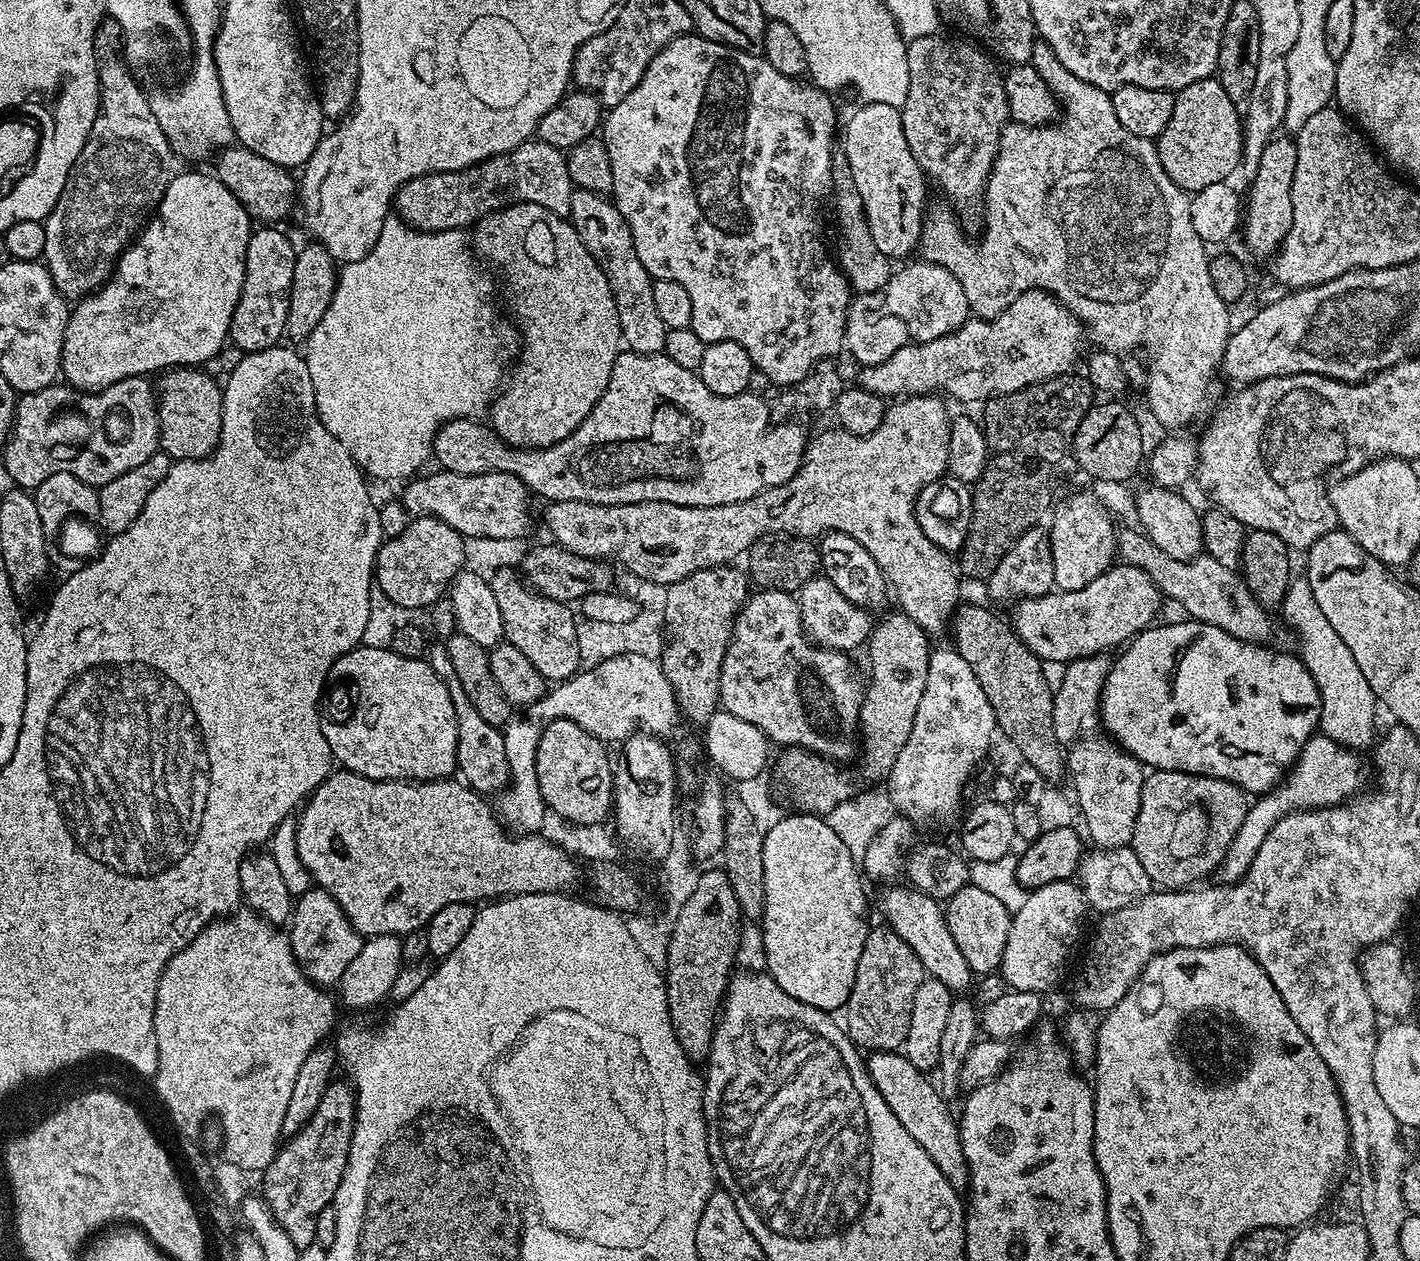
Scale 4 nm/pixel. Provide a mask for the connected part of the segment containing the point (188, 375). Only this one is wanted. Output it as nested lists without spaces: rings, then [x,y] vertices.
[[[177,366],[167,369],[159,377],[154,395],[156,402],[156,425],[160,428],[159,451],[178,460],[200,460],[216,449],[216,441],[222,430],[221,385],[200,366]]]

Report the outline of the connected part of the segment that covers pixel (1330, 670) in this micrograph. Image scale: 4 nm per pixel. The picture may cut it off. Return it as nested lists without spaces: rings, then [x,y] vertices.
[[[1295,577],[1290,582],[1280,607],[1280,613],[1296,634],[1298,655],[1310,670],[1319,688],[1319,731],[1329,736],[1334,742],[1344,744],[1353,750],[1361,750],[1360,748],[1366,747],[1368,743],[1371,745],[1373,743],[1372,731],[1376,728],[1378,701],[1370,690],[1370,682],[1362,678],[1362,670],[1358,662],[1354,662],[1354,654],[1350,654],[1346,642],[1338,638],[1334,626],[1330,625],[1326,614],[1319,609],[1307,577]]]

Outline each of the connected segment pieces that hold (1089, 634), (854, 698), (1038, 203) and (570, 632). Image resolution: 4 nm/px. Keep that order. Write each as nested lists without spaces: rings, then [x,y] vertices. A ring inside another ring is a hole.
[[[1120,562],[1098,574],[1082,590],[1053,590],[1044,596],[1027,596],[1015,605],[1016,613],[1010,616],[1010,623],[1039,660],[1064,666],[1084,656],[1107,653],[1107,648],[1131,641],[1137,632],[1143,632],[1157,619],[1160,603],[1160,591],[1150,574],[1138,566]]]
[[[776,588],[756,590],[736,615],[732,627],[732,641],[728,643],[726,658],[722,662],[720,675],[720,702],[722,708],[742,722],[753,723],[765,733],[773,745],[789,748],[805,748],[833,762],[845,762],[858,752],[860,707],[866,695],[865,685],[860,685],[847,651],[836,651],[821,647],[809,639],[804,631],[800,601],[791,592],[779,592]],[[804,668],[808,668],[808,688],[800,688],[804,680]],[[828,688],[836,688],[836,704],[828,704]]]
[[[1037,42],[1032,51],[1032,59],[1030,63],[1036,67],[1038,74],[1042,74],[1042,78],[1050,86],[1050,90],[1057,98],[1058,108],[1062,115],[1055,122],[1044,125],[1043,128],[1031,128],[1025,124],[1017,124],[1009,122],[1005,124],[1002,134],[1000,135],[1000,149],[996,155],[996,161],[992,167],[992,172],[988,175],[988,184],[984,188],[984,227],[980,241],[975,244],[975,239],[969,238],[964,229],[961,228],[959,220],[956,219],[956,213],[952,211],[951,207],[943,206],[944,208],[929,207],[924,213],[924,225],[920,231],[920,242],[918,245],[918,256],[921,261],[929,264],[937,264],[946,270],[950,270],[950,274],[954,274],[954,278],[958,278],[958,282],[962,282],[962,290],[966,290],[966,302],[968,303],[968,311],[973,317],[981,320],[993,320],[998,314],[1002,314],[1002,310],[1006,310],[1006,306],[1010,306],[1010,302],[1018,299],[1023,292],[1028,292],[1032,288],[1038,288],[1041,292],[1048,292],[1060,304],[1067,306],[1073,314],[1079,319],[1080,323],[1084,325],[1087,335],[1090,340],[1093,340],[1097,349],[1104,349],[1107,352],[1115,354],[1125,354],[1124,352],[1132,352],[1135,348],[1144,348],[1144,352],[1148,355],[1148,408],[1152,411],[1152,416],[1161,424],[1162,427],[1168,428],[1164,430],[1180,430],[1183,424],[1188,424],[1200,412],[1200,407],[1204,404],[1204,399],[1208,396],[1208,387],[1212,384],[1212,375],[1218,372],[1224,358],[1224,348],[1228,344],[1230,335],[1230,327],[1228,328],[1228,312],[1225,302],[1222,298],[1218,298],[1218,294],[1214,291],[1214,282],[1210,282],[1210,270],[1208,269],[1208,262],[1210,259],[1209,249],[1206,247],[1202,238],[1198,238],[1198,230],[1194,230],[1194,222],[1190,222],[1190,206],[1192,201],[1189,193],[1180,188],[1174,181],[1172,181],[1166,174],[1166,170],[1162,166],[1162,162],[1156,153],[1156,146],[1153,141],[1146,138],[1138,138],[1138,134],[1130,134],[1130,130],[1126,130],[1126,126],[1122,126],[1122,122],[1118,122],[1118,114],[1114,114],[1114,106],[1112,105],[1112,97],[1107,92],[1103,92],[1098,86],[1090,86],[1090,82],[1082,82],[1082,78],[1074,78],[1074,74],[1070,74],[1070,70],[1066,70],[1066,66],[1062,66],[1062,62],[1058,62],[1058,58],[1054,58],[1054,50],[1048,44]]]
[[[511,567],[491,573],[490,583],[498,610],[502,610],[504,640],[522,650],[530,658],[530,666],[542,674],[545,681],[561,682],[571,679],[581,667],[577,621],[572,621],[572,612],[562,600],[551,600],[529,588],[527,583]]]

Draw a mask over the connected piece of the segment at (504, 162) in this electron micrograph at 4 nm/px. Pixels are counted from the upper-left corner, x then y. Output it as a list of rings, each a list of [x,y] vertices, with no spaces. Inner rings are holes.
[[[533,138],[506,154],[491,156],[489,160],[475,164],[473,168],[463,168],[457,172],[432,172],[428,176],[407,180],[396,192],[394,212],[419,232],[464,230],[475,225],[476,221],[481,220],[483,216],[508,208],[511,204],[537,204],[554,214],[568,218],[573,191],[574,185],[568,173],[567,155],[544,140]]]

